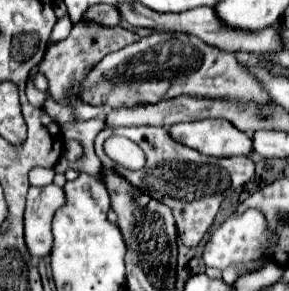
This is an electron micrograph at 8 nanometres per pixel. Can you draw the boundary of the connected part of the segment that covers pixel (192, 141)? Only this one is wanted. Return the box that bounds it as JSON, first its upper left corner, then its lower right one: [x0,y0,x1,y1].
[167,119,251,157]

